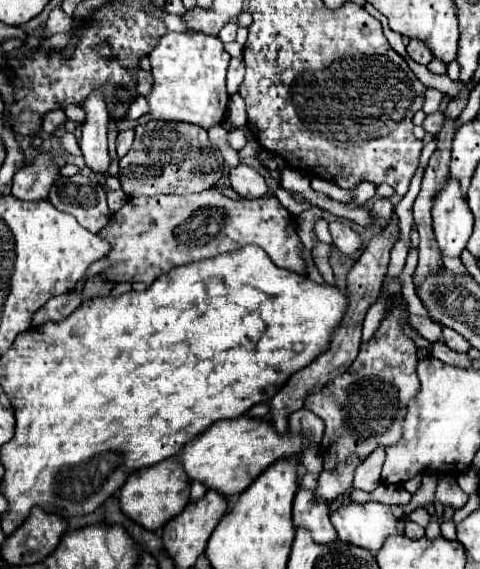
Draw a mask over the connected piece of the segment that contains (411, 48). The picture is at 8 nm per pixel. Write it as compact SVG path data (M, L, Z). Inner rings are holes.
M410 40L410 44L406 46L406 52L408 52L408 56L410 56L414 62L418 62L418 64L428 66L428 64L432 62L432 54L430 54L428 46L422 44L420 40Z

